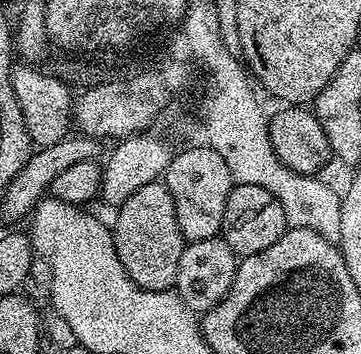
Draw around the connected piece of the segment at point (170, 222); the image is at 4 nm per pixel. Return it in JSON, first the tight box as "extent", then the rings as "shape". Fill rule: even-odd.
{"extent":[111,181,186,291],"shape":[[[160,181],[142,185],[142,189],[138,189],[138,193],[126,197],[126,201],[119,204],[117,211],[120,212],[116,215],[116,223],[111,224],[112,236],[116,252],[128,276],[144,291],[173,290],[178,277],[178,261],[182,261],[186,240],[178,229],[178,217],[174,213],[174,197],[170,197],[168,188]]]}

